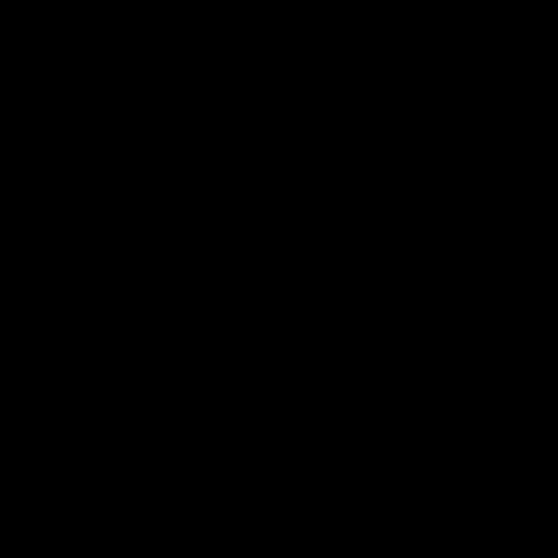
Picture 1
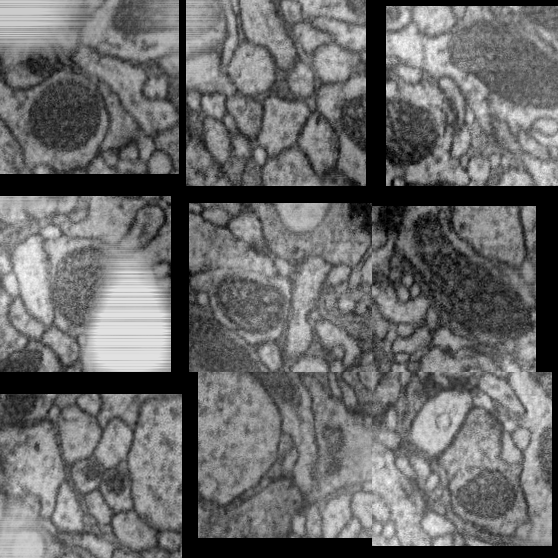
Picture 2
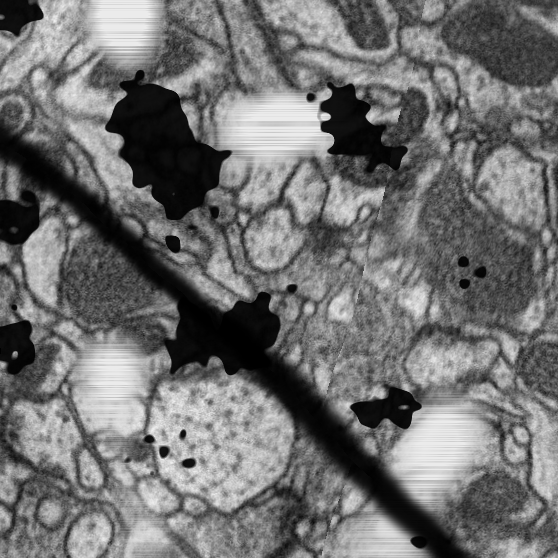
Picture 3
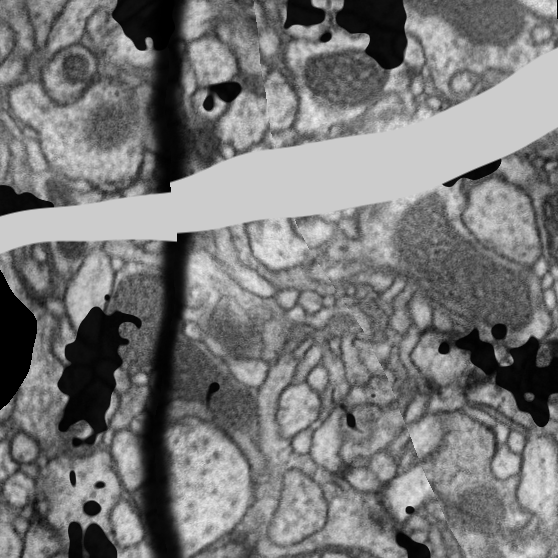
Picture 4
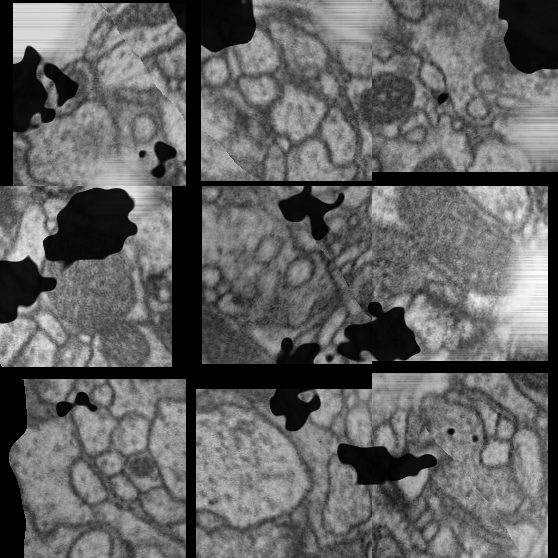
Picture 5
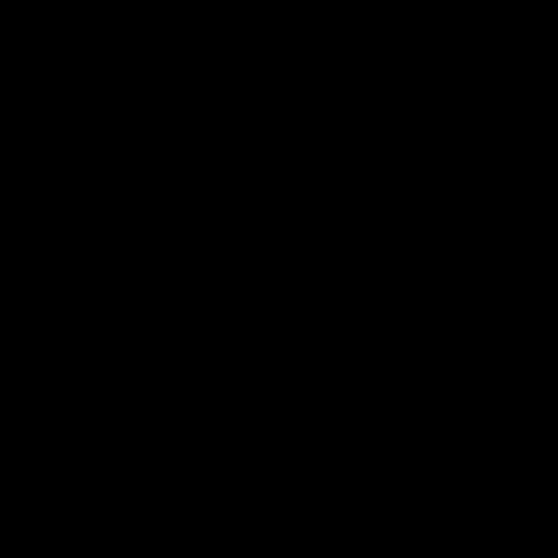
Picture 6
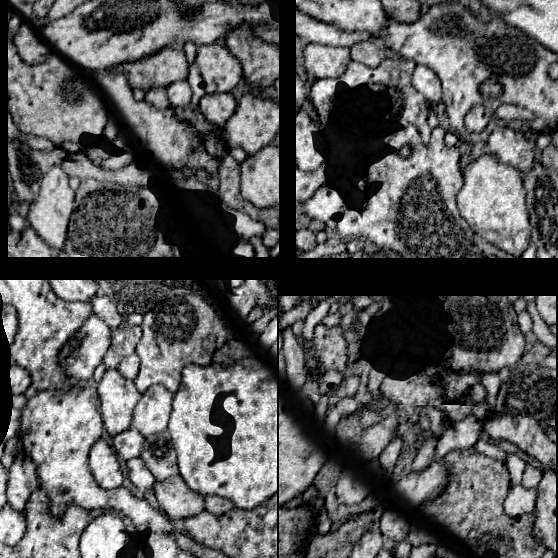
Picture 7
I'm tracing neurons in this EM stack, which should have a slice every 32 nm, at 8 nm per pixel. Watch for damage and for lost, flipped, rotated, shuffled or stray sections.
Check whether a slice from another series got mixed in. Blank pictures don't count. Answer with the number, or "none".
none

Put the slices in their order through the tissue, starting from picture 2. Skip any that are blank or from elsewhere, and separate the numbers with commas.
2, 3, 4, 7, 5

